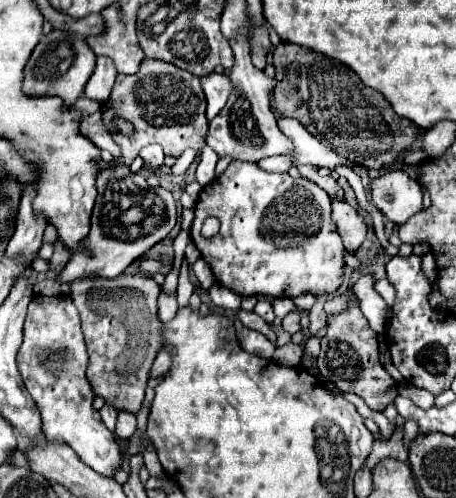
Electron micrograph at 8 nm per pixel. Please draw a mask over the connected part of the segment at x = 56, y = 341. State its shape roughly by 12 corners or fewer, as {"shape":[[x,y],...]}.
{"shape":[[33,295],[17,365],[43,435],[93,471],[123,465],[93,409],[71,297]]}

